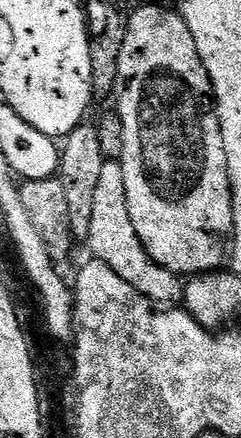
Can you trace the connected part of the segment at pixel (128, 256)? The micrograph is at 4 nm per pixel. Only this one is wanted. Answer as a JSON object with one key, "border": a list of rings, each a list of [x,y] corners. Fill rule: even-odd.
{"border":[[[105,160],[102,176],[98,178],[98,188],[94,191],[94,215],[90,215],[90,231],[86,244],[92,248],[91,256],[106,263],[114,275],[126,279],[134,291],[138,291],[153,306],[167,311],[175,309],[183,302],[185,282],[179,276],[161,267],[146,251],[134,223],[130,223],[130,207],[126,207],[126,179],[122,175],[119,160]]]}

